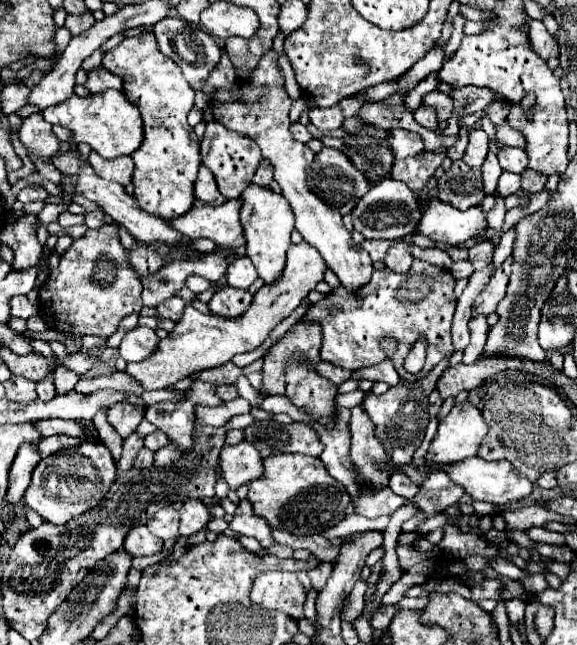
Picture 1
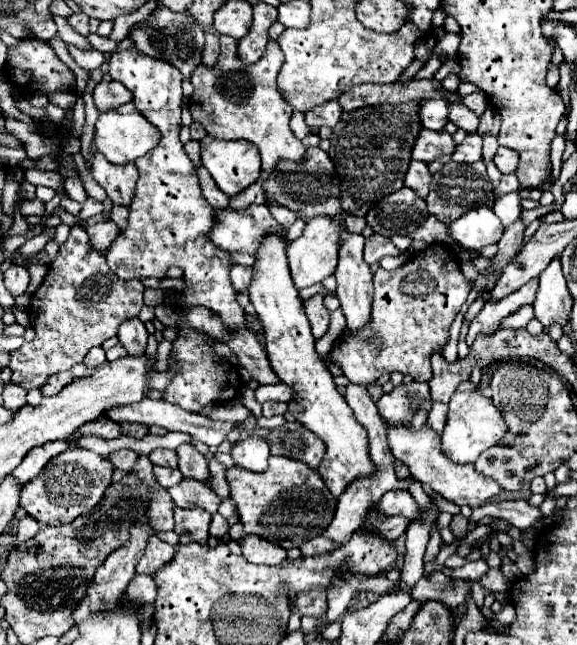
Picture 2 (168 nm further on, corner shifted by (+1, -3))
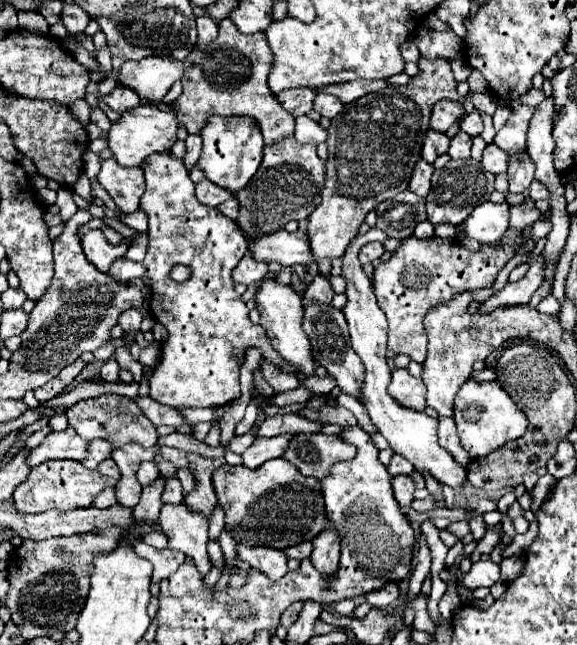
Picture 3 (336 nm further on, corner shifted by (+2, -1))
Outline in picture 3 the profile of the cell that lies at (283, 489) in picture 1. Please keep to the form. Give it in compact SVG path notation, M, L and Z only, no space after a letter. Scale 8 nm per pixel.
M271 459L257 469L223 465L213 471L213 487L225 511L225 527L241 545L287 549L315 539L327 525L319 481L303 477L287 459Z

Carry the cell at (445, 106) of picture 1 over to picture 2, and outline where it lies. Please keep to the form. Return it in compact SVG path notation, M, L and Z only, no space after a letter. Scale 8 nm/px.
M448 101L448 103L450 103L448 119L450 119L456 127L464 129L466 133L474 133L476 127L478 127L478 117L476 117L464 103L462 103L462 105L454 105L452 101Z

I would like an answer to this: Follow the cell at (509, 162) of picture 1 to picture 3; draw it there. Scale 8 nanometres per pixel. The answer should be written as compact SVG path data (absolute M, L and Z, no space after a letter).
M489 143L485 149L483 149L483 155L481 155L481 165L485 171L489 173L505 173L507 171L507 153L503 149L499 149L495 143Z

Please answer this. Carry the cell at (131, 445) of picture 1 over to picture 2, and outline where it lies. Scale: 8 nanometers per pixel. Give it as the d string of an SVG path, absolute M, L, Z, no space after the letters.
M122 423L122 433L128 435L128 437L136 437L136 439L142 439L146 433L148 433L148 427L146 425L138 425L138 423Z

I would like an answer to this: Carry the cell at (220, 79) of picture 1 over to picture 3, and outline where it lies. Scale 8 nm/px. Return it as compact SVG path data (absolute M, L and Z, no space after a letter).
M207 15L197 17L197 31L199 31L199 43L207 45L217 37L217 23Z

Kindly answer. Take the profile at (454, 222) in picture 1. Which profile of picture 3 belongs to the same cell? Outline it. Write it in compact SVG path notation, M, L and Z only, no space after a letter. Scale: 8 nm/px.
M485 201L465 219L465 235L479 243L497 243L509 229L509 205Z

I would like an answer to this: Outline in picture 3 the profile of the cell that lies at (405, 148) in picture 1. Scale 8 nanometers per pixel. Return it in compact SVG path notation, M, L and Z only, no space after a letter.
M429 129L427 135L425 135L425 141L423 141L423 149L421 149L421 157L427 161L427 163L433 163L439 155L447 153L449 149L449 137L441 131L433 131Z

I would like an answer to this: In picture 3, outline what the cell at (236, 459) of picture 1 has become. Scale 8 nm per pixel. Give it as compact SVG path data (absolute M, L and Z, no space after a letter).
M277 435L271 439L255 439L255 443L243 453L243 465L247 465L249 469L257 469L259 465L263 465L269 459L283 457L285 447L289 445L291 439L293 439L293 435Z

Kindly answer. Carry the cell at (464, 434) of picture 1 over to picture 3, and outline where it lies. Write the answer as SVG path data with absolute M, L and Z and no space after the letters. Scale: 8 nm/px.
M469 379L455 397L455 415L453 415L459 431L459 439L463 449L471 457L485 457L497 447L505 445L507 441L519 439L527 431L527 417L525 413L509 399L509 395L499 387L497 381L477 383Z

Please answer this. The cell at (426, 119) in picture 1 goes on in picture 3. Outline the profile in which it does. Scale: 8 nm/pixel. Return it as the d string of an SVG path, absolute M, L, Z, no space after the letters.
M441 99L435 103L433 107L433 115L431 115L431 129L437 129L445 133L453 123L465 117L465 109L459 101L451 101L451 99Z

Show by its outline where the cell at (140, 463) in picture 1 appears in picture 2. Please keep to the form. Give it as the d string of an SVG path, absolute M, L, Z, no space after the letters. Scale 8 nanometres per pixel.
M122 449L122 451L114 453L114 455L110 455L108 459L112 461L114 467L124 469L124 471L132 471L134 469L134 461L138 461L138 453L132 451L132 449Z

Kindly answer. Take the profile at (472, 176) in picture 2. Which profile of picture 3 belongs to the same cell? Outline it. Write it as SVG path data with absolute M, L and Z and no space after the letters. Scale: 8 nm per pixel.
M463 159L463 161L449 161L443 169L437 169L433 173L433 185L427 195L427 215L433 225L439 223L451 223L459 225L463 223L473 207L487 201L493 193L493 181L495 175L481 169L481 163L475 159Z

